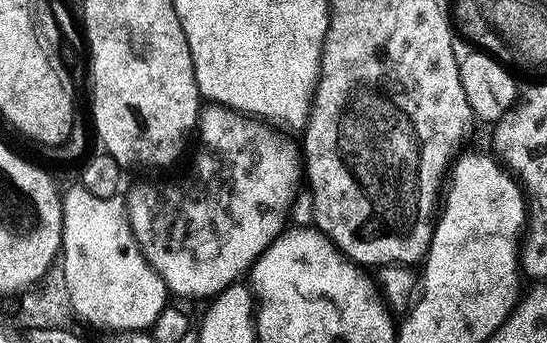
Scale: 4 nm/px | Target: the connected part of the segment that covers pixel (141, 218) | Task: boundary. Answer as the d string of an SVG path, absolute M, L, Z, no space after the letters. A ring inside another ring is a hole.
M212 103L206 104L201 110L199 118L199 137L201 133L201 141L203 149L210 152L213 157L217 157L217 165L225 165L225 185L217 185L217 193L201 193L201 197L177 197L177 193L169 193L169 197L157 197L157 193L149 193L149 197L127 197L127 212L129 222L133 227L133 234L137 236L137 241L141 245L141 250L145 253L145 258L149 260L157 274L165 281L165 288L170 294L178 293L181 297L205 297L204 299L212 298L214 295L221 292L232 284L234 272L241 273L248 270L249 258L255 257L253 253L258 253L257 249L263 252L261 245L267 248L265 241L272 243L276 237L280 237L282 232L277 225L282 229L286 228L287 221L281 218L281 213L290 216L290 213L285 210L285 201L295 201L297 189L297 173L299 177L299 161L293 157L289 157L289 149L276 137L275 134L268 131L268 126L261 124L258 120L246 117L242 113L236 113L233 109L226 109L223 105L215 105Z

